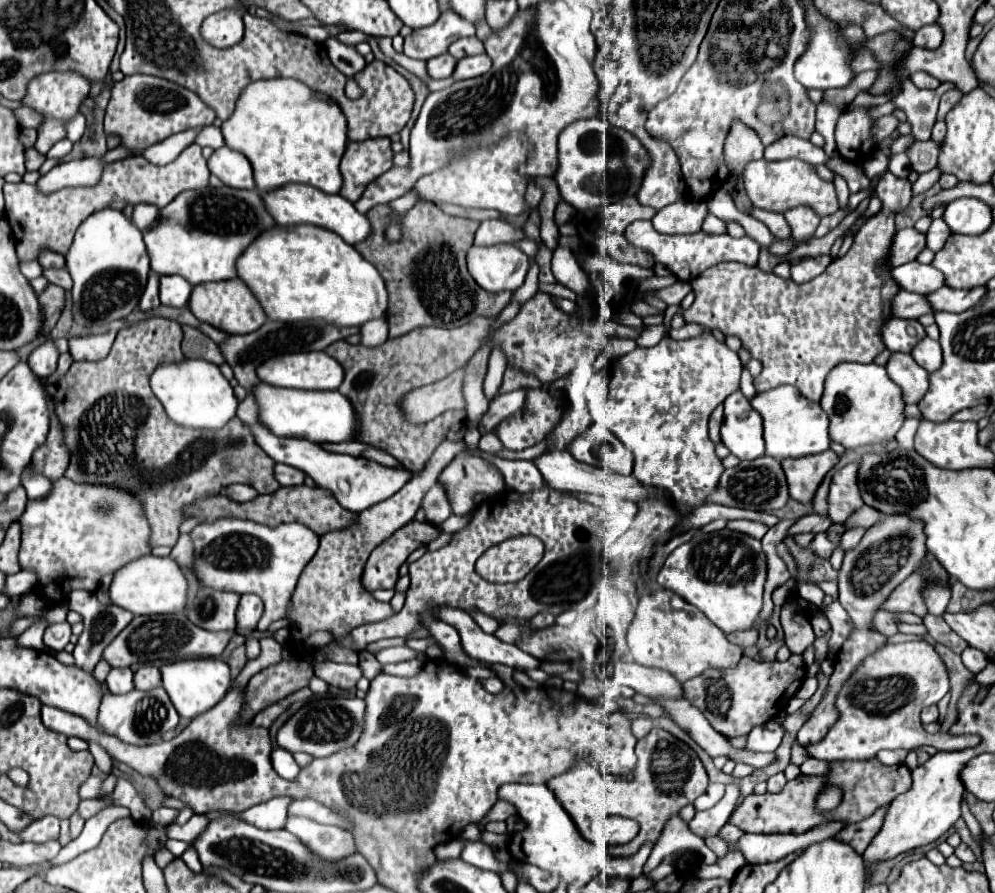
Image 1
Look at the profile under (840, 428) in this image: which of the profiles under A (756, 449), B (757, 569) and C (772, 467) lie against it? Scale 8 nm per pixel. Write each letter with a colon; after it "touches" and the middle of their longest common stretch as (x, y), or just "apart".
A: apart
B: apart
C: apart

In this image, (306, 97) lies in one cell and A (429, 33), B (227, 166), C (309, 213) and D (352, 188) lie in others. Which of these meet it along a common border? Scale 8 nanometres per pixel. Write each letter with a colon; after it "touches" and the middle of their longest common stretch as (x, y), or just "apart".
A: apart
B: touches (248, 162)
C: touches (303, 184)
D: touches (339, 167)

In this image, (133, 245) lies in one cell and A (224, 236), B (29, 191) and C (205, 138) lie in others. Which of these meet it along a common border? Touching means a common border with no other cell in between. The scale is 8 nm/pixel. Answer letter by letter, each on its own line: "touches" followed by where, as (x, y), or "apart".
A: touches (146, 250)
B: touches (85, 220)
C: apart

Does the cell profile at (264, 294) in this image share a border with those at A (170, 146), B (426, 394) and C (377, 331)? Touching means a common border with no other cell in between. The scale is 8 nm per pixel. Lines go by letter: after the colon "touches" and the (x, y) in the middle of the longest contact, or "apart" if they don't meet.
A: apart
B: apart
C: touches (371, 320)

